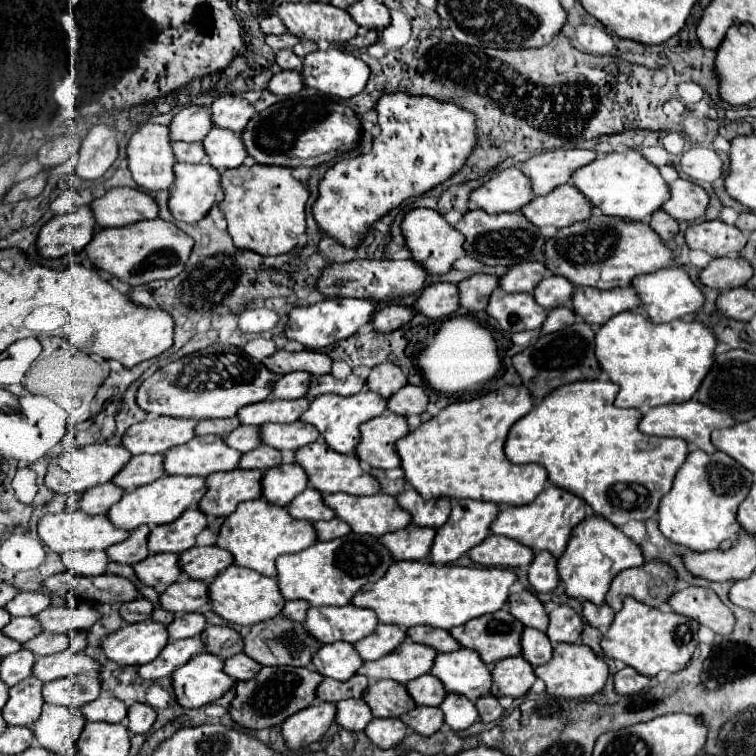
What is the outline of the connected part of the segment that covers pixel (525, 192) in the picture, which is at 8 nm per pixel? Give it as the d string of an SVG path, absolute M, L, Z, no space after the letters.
M516 166L498 172L494 178L470 194L470 202L488 214L516 212L532 198L534 192L530 188L530 178Z

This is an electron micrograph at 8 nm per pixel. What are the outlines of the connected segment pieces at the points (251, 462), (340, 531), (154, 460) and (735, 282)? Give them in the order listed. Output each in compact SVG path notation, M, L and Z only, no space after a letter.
M266 444L246 452L240 460L240 468L258 468L258 470L268 470L278 464L282 464L282 454Z
M332 518L328 522L316 522L314 526L318 532L318 540L334 540L334 538L346 536L350 532L350 526L338 518Z
M146 454L146 456L132 456L132 460L112 478L112 482L120 488L134 490L138 486L150 484L158 478L162 478L162 474L166 474L166 470L162 468L162 460L164 456L158 454Z
M742 256L716 258L700 272L700 282L710 288L728 290L744 286L752 274L754 268L750 266L748 260L742 260Z

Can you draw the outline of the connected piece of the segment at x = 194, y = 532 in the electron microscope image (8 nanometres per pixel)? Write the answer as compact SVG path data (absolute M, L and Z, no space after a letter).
M198 508L186 510L178 520L156 526L148 536L148 548L152 554L174 552L180 554L196 546L196 536L206 528L206 514Z

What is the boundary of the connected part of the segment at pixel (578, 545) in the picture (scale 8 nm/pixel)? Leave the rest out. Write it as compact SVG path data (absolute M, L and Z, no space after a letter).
M590 516L574 528L568 540L568 548L558 560L558 572L568 596L602 604L612 578L618 572L640 564L644 564L644 556L640 546L634 544L632 538L628 538L620 528L614 528L614 524L610 524L608 520L602 520L602 516Z

